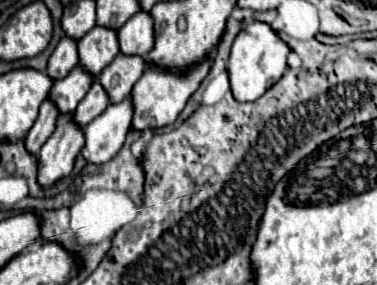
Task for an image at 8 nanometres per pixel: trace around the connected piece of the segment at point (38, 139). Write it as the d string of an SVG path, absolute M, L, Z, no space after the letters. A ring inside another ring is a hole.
M48 99L40 105L40 115L34 121L32 129L26 135L26 149L30 153L38 153L40 147L46 143L46 139L52 135L54 127L56 127L56 119L58 119L60 111L56 111L56 107L52 107L52 103L48 103Z

